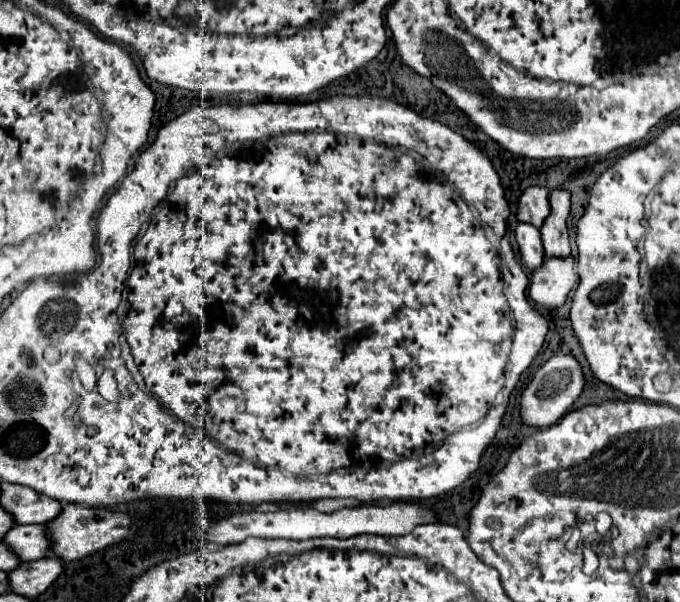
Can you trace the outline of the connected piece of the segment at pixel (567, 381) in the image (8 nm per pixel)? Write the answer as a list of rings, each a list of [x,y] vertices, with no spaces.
[[[555,353],[543,367],[539,367],[539,371],[533,375],[531,383],[521,393],[521,401],[519,401],[521,421],[527,427],[537,427],[537,429],[555,425],[567,411],[571,411],[571,405],[581,395],[583,385],[585,385],[585,379],[583,379],[579,361],[573,355]]]

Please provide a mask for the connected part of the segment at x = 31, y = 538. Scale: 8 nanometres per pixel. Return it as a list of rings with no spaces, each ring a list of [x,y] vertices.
[[[13,525],[3,543],[19,557],[19,561],[35,561],[49,555],[49,539],[45,525]]]

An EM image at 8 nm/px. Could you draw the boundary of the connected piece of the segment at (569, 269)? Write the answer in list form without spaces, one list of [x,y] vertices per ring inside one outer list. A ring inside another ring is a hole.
[[[553,257],[541,265],[541,269],[535,269],[531,273],[531,287],[529,287],[529,297],[549,309],[555,311],[559,309],[565,301],[569,291],[577,283],[577,267],[573,257]]]

